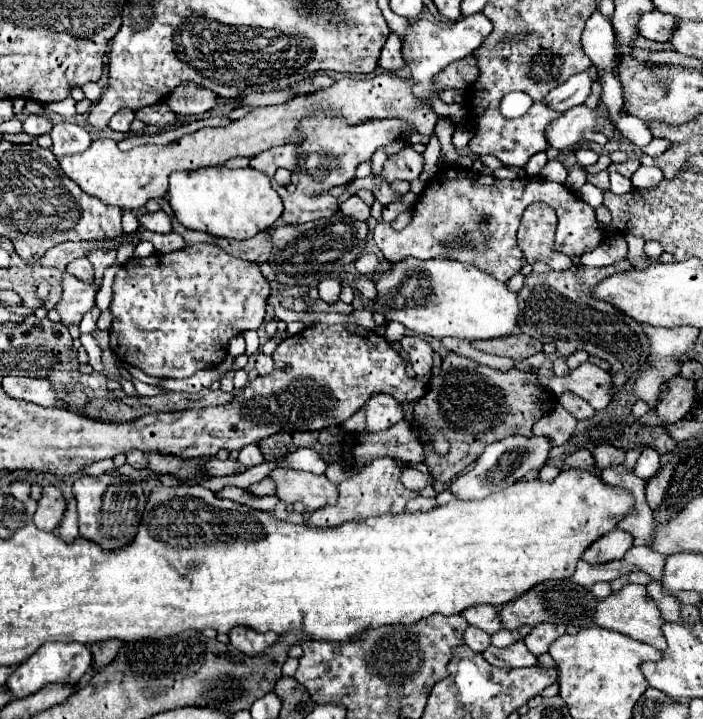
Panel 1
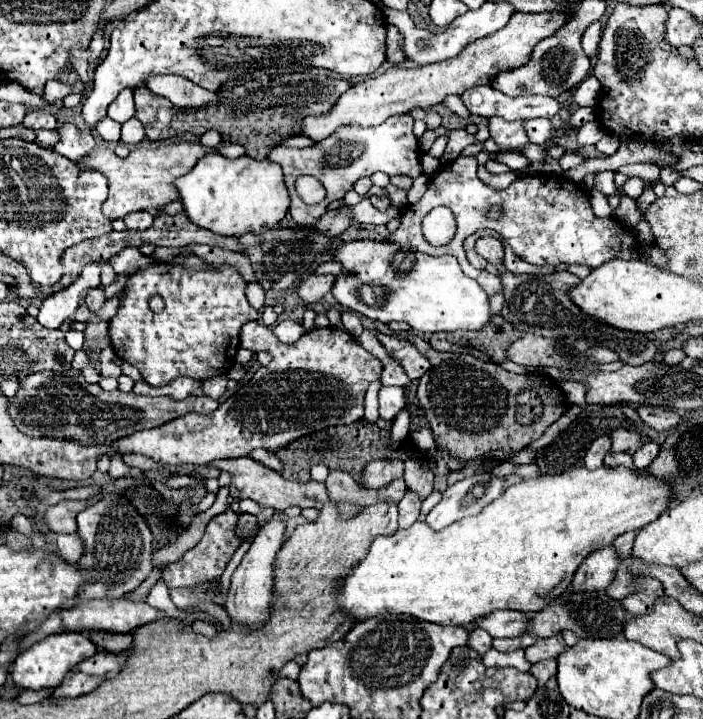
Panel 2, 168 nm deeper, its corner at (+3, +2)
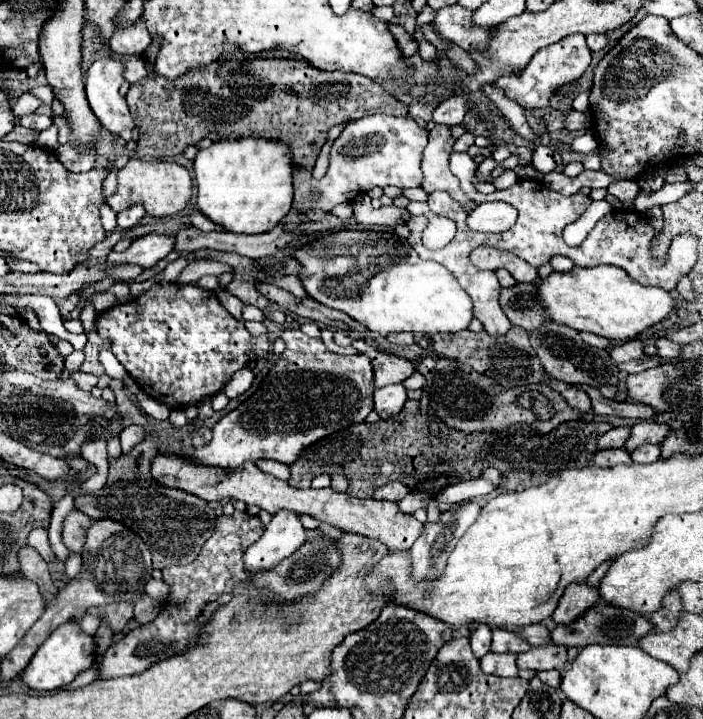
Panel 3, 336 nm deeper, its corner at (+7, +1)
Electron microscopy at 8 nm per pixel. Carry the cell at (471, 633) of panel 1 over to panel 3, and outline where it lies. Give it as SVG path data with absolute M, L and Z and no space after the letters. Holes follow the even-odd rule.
M479 625L473 633L471 633L471 649L475 653L477 659L481 659L483 655L487 655L491 649L491 629L487 625Z

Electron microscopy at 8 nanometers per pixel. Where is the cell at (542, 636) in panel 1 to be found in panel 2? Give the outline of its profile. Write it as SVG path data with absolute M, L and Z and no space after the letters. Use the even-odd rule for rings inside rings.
M561 634L553 636L553 638L539 638L533 646L529 646L525 650L525 658L535 664L535 662L541 662L541 660L549 660L549 658L557 658L559 654L563 654L567 648L565 640Z

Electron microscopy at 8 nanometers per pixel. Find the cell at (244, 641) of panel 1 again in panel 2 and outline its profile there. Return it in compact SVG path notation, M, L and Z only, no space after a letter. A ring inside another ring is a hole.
M271 518L261 530L257 532L251 548L243 556L241 564L231 576L231 588L227 594L225 610L235 622L241 622L245 626L261 626L269 618L269 602L271 602L271 588L273 588L273 560L279 552L279 548L285 542L285 522L279 518Z

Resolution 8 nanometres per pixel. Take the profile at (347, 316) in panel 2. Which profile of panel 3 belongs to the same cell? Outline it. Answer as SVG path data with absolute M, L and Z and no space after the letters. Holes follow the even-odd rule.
M355 339L351 343L359 353L365 353L371 357L371 365L373 365L373 373L375 373L375 387L385 387L391 383L401 383L403 379L407 379L409 375L415 373L415 367L409 359L405 357L397 357L397 355L389 355L389 353L381 353L377 349L373 349L371 345L367 345L363 339Z

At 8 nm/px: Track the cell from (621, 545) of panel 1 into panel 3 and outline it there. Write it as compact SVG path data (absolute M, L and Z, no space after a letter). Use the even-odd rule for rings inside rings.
M587 581L573 583L565 589L563 597L559 599L559 605L553 613L555 623L571 623L577 619L585 607L591 607L599 599L599 589L587 585Z

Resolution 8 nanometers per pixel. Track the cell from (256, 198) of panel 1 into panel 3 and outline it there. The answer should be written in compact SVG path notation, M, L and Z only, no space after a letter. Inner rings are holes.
M267 139L217 141L201 149L193 171L197 181L197 207L215 225L231 233L265 233L291 209L291 153L285 143Z

